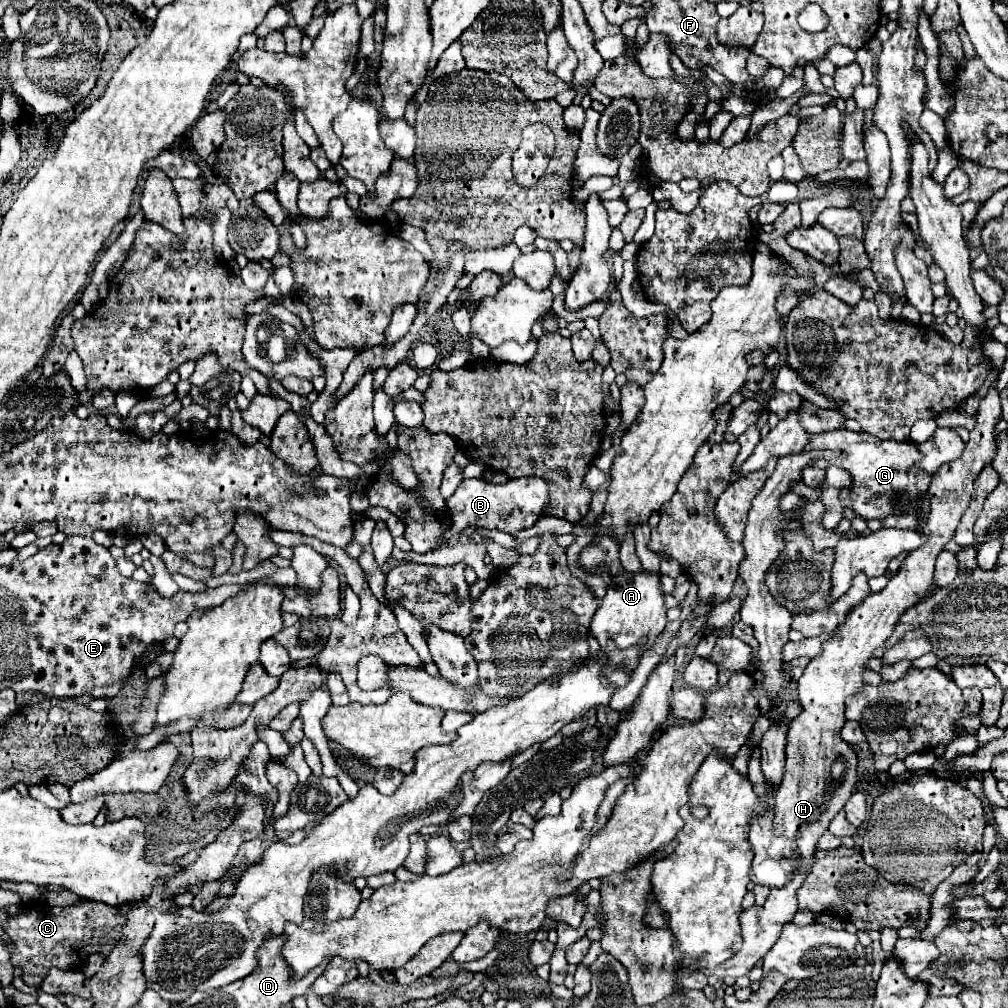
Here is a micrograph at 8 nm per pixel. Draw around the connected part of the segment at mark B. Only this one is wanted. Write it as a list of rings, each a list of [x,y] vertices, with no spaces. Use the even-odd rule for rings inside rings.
[[[539,476],[511,478],[503,486],[493,484],[485,478],[467,478],[447,500],[453,518],[445,538],[465,530],[467,526],[481,526],[487,530],[503,530],[507,534],[517,534],[521,530],[531,528],[541,516],[545,516],[547,502],[549,502],[547,482]]]

